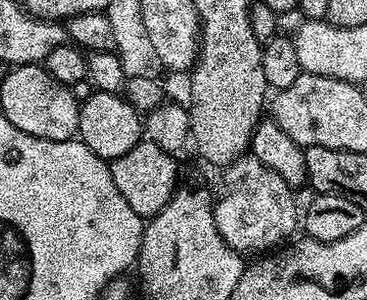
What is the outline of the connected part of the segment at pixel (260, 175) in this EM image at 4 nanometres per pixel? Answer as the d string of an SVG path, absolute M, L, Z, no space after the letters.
M253 156L229 164L223 171L222 192L215 201L213 216L223 240L241 254L260 254L289 241L300 224L296 192L284 178Z

